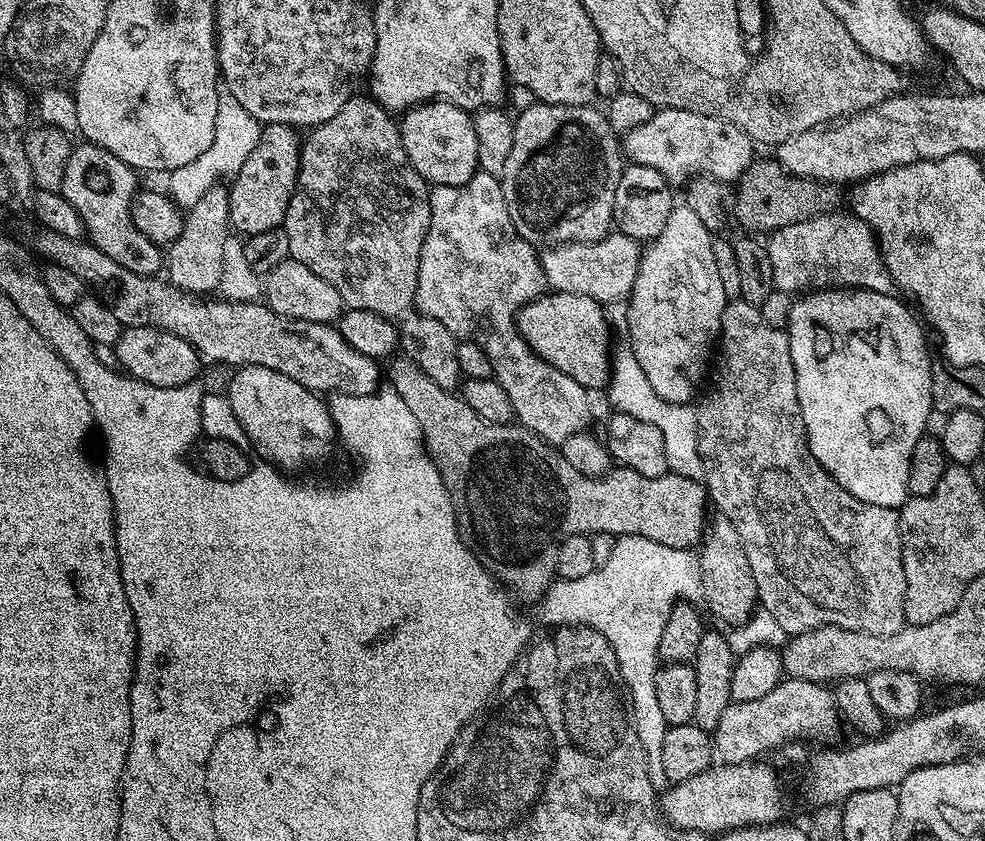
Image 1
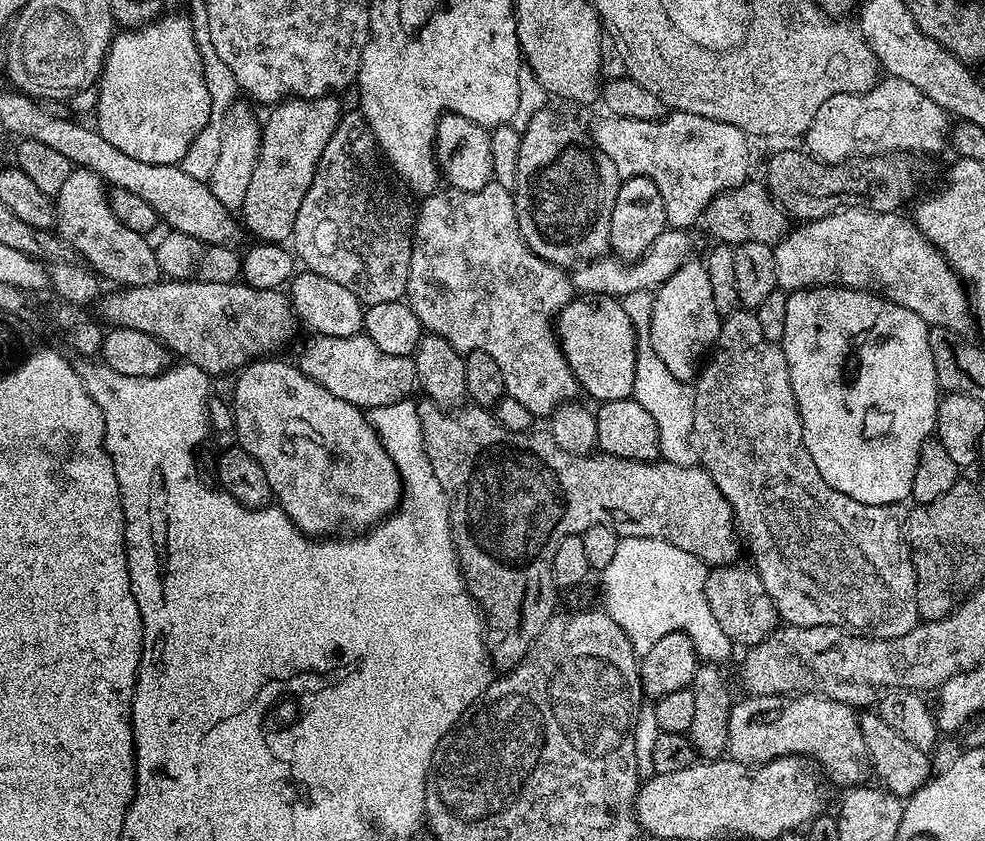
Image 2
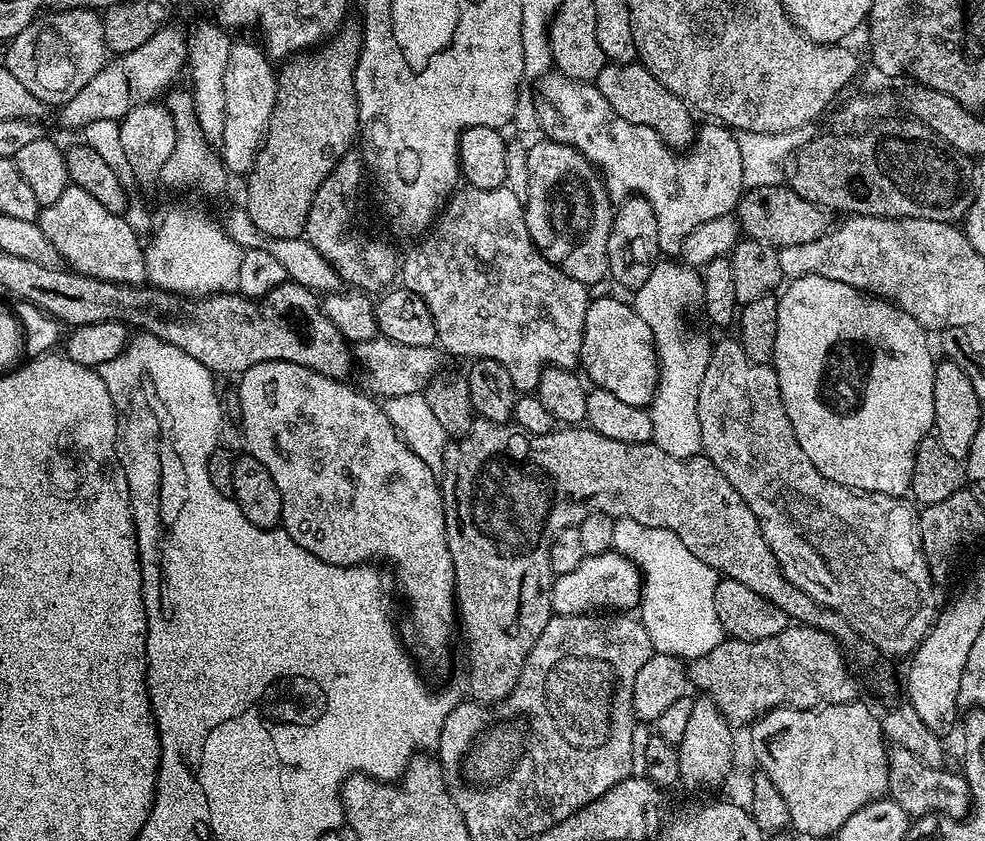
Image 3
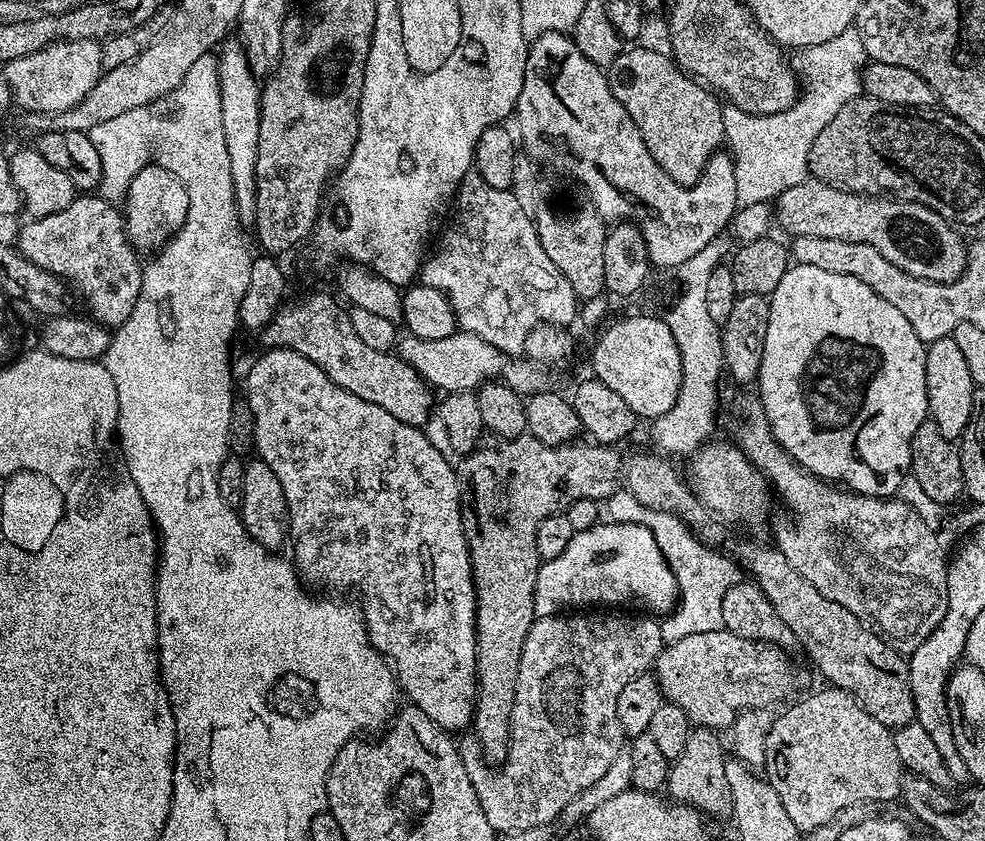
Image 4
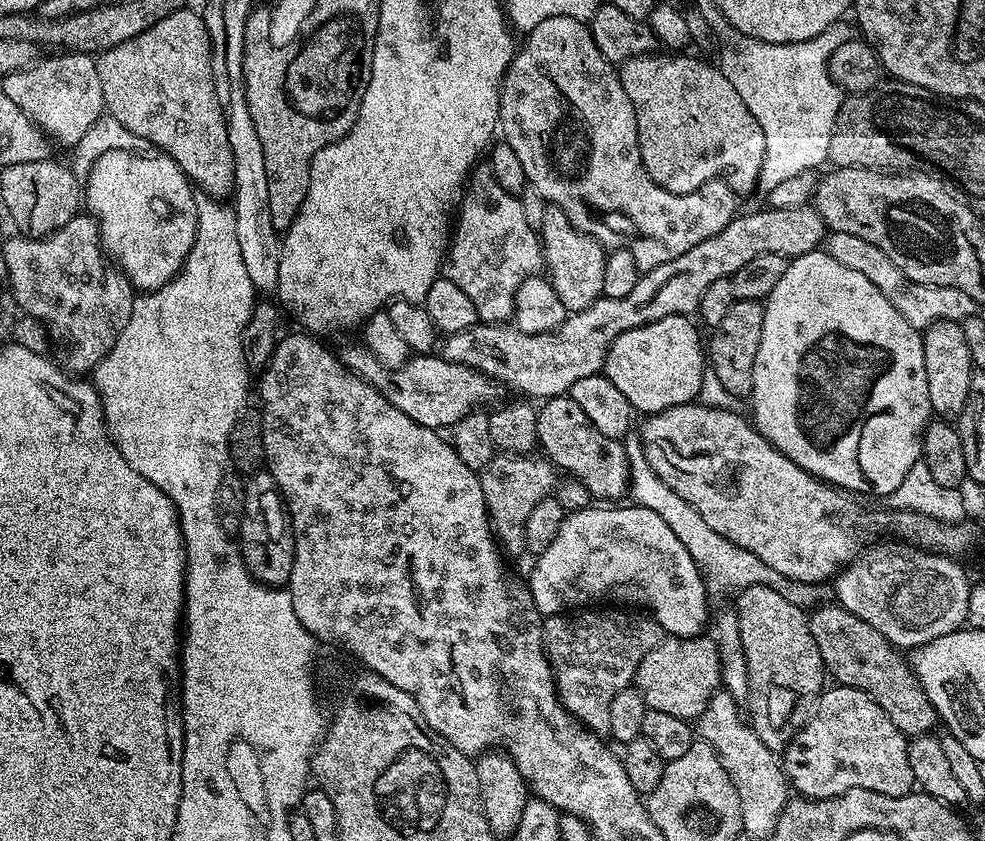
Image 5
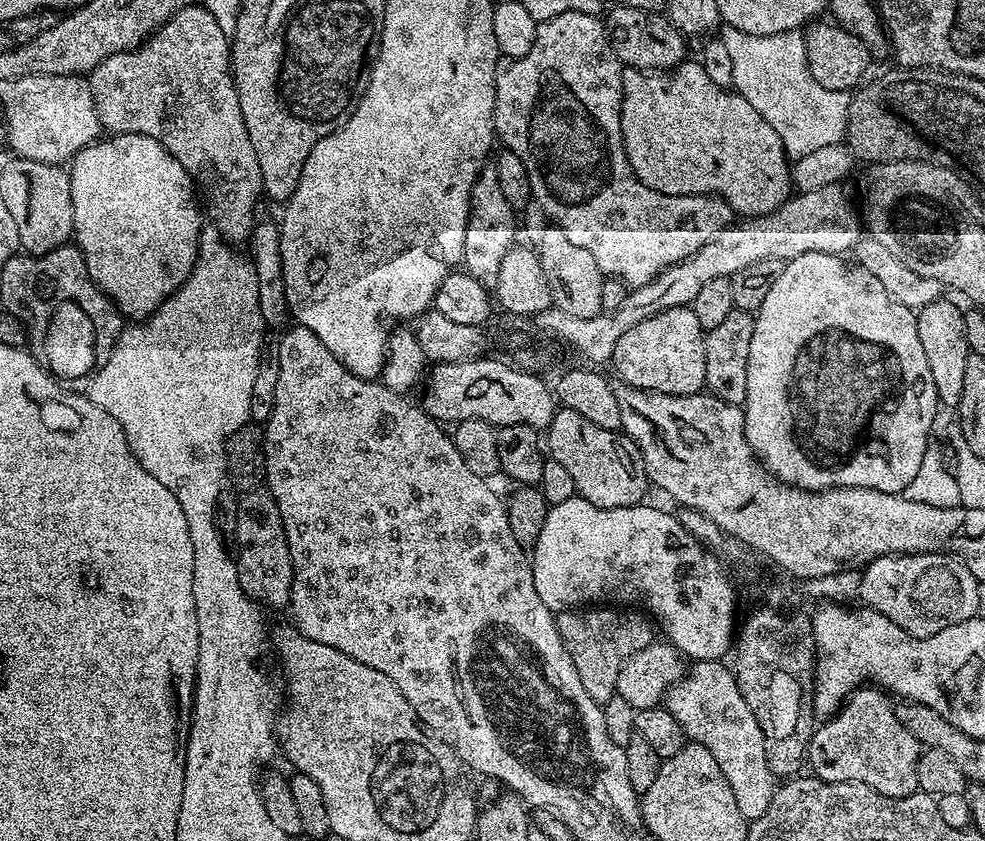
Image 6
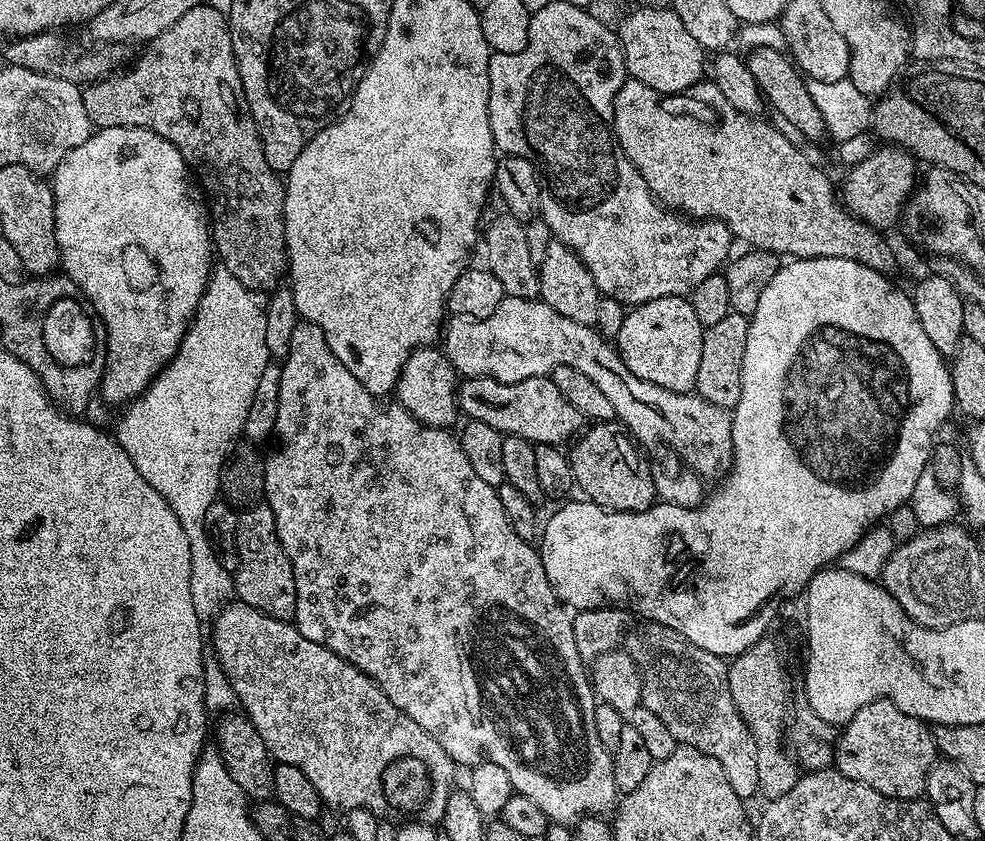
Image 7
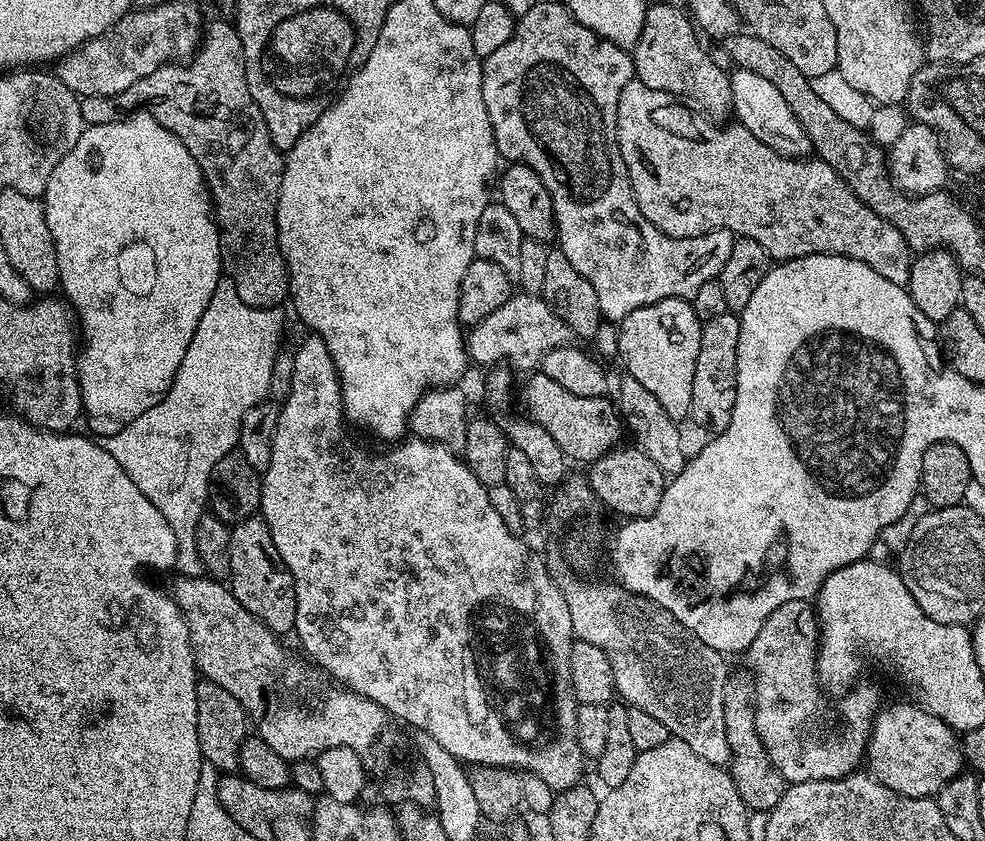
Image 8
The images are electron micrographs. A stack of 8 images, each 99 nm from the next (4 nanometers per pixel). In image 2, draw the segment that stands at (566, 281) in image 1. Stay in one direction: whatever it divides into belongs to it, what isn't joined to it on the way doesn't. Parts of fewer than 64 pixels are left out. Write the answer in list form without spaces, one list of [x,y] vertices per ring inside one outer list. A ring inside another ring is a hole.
[[[665,229],[662,234],[654,240],[654,245],[640,260],[627,261],[615,258],[601,258],[598,260],[589,260],[586,264],[581,264],[571,273],[572,287],[577,293],[606,294],[623,298],[626,294],[634,294],[638,290],[652,290],[665,281],[669,280],[690,255],[692,240],[691,233],[685,229]]]

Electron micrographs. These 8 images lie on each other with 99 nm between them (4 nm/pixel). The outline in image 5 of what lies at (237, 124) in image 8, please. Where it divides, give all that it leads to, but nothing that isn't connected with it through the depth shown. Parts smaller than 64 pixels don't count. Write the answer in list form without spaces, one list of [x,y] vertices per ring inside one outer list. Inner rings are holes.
[[[185,6],[172,12],[162,22],[150,26],[142,34],[122,42],[95,57],[98,78],[102,82],[104,111],[112,116],[137,139],[150,140],[163,155],[175,161],[188,179],[203,193],[217,198],[231,197],[234,191],[234,166],[228,141],[228,122],[222,100],[216,97],[216,80],[212,77],[214,49],[199,11],[191,12]]]

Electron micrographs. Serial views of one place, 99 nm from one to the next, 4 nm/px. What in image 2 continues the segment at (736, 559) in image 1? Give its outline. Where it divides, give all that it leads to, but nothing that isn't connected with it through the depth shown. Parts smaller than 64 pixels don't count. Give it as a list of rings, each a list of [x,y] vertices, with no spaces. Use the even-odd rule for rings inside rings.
[[[737,562],[713,567],[704,587],[706,602],[710,602],[710,610],[714,618],[718,618],[718,626],[726,630],[726,634],[736,646],[761,644],[778,627],[776,607],[766,595],[766,586],[762,586],[762,578],[757,574],[755,567],[745,564]]]

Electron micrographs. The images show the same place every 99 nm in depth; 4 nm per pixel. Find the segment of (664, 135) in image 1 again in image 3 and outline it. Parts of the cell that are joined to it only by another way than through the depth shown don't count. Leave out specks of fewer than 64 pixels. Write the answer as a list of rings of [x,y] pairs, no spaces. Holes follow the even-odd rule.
[[[549,70],[535,85],[534,95],[540,119],[538,128],[547,139],[574,146],[590,163],[595,164],[600,169],[600,175],[604,177],[609,196],[627,198],[635,194],[644,196],[650,206],[654,206],[654,218],[658,218],[658,246],[661,253],[679,253],[684,239],[697,230],[698,226],[710,219],[735,213],[746,189],[742,178],[742,154],[738,151],[736,132],[733,129],[719,122],[708,122],[705,128],[701,127],[697,131],[696,139],[687,151],[681,154],[662,142],[659,134],[650,126],[635,124],[619,116],[614,106],[606,102],[595,83],[574,80],[571,76],[563,76],[558,70]]]

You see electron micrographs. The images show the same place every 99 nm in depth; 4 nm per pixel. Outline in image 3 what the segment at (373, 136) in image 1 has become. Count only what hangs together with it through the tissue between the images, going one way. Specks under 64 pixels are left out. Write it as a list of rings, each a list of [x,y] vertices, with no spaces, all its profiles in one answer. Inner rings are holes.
[[[353,150],[346,153],[330,170],[326,182],[318,186],[314,202],[308,211],[308,221],[304,227],[306,239],[312,243],[314,250],[334,266],[353,289],[369,294],[380,294],[393,287],[398,276],[398,256],[384,240],[371,240],[360,229],[356,221],[356,211],[360,208],[360,183],[366,180],[366,165],[363,155]]]

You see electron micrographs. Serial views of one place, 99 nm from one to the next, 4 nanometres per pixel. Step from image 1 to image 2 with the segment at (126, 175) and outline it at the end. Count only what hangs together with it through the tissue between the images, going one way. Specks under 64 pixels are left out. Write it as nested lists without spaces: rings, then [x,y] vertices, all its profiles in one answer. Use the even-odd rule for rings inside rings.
[[[73,167],[70,178],[55,196],[56,226],[55,231],[74,253],[81,252],[83,263],[98,273],[113,280],[113,285],[146,286],[161,279],[160,263],[156,257],[155,247],[148,236],[140,236],[130,226],[126,226],[114,214],[108,201],[106,185],[100,175],[88,168]]]

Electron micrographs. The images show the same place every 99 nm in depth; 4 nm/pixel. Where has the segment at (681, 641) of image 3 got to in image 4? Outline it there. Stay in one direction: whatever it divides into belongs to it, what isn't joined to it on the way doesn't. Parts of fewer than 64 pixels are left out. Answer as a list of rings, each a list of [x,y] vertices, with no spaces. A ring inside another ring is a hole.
[[[652,508],[652,525],[648,527],[654,534],[668,564],[676,575],[676,585],[680,591],[675,609],[663,617],[662,627],[665,641],[681,640],[688,634],[706,634],[706,630],[718,630],[724,627],[722,622],[722,598],[726,590],[741,579],[742,572],[731,555],[723,556],[712,549],[693,529],[689,528],[681,516],[661,508]]]

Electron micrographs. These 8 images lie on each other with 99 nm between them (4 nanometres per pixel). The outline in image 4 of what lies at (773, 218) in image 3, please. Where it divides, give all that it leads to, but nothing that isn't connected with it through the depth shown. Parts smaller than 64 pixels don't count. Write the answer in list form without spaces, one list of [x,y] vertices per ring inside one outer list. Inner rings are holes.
[[[815,178],[798,182],[798,186],[790,186],[790,190],[776,197],[774,220],[792,238],[813,236],[874,246],[874,250],[878,250],[886,262],[894,262],[898,270],[939,284],[948,284],[956,279],[956,256],[964,252],[964,240],[952,229],[955,227],[926,204],[893,198],[888,194],[849,192],[846,188]]]

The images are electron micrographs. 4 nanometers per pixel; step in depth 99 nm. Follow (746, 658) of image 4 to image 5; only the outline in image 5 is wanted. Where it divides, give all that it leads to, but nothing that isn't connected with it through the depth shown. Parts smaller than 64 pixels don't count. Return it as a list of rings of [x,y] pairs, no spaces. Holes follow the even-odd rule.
[[[704,634],[661,639],[660,644],[642,658],[634,687],[648,708],[662,710],[662,714],[674,714],[689,722],[695,721],[721,687],[720,660],[715,642]]]

